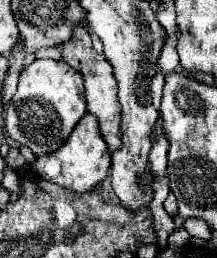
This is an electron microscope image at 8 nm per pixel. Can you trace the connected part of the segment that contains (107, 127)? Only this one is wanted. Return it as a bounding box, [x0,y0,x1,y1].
[60,27,120,153]

